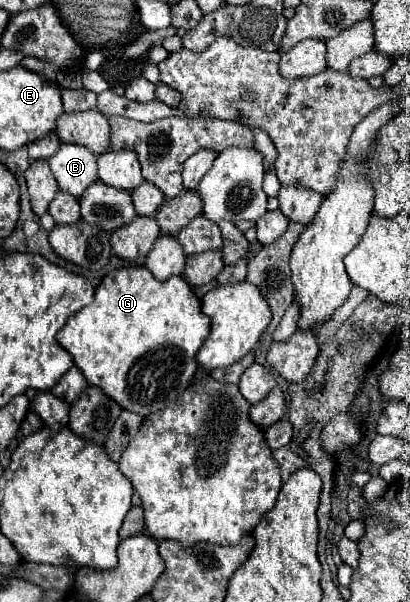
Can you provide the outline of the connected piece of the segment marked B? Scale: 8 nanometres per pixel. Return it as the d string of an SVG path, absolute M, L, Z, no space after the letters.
M61 143L59 151L49 159L59 189L81 197L83 191L97 181L97 155L83 145Z

